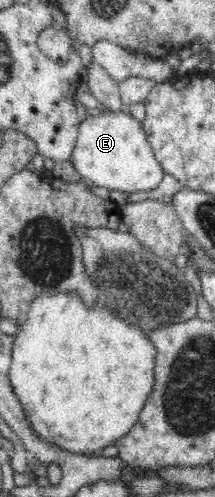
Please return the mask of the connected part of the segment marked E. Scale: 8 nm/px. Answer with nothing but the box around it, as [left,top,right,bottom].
[71,108,165,193]

